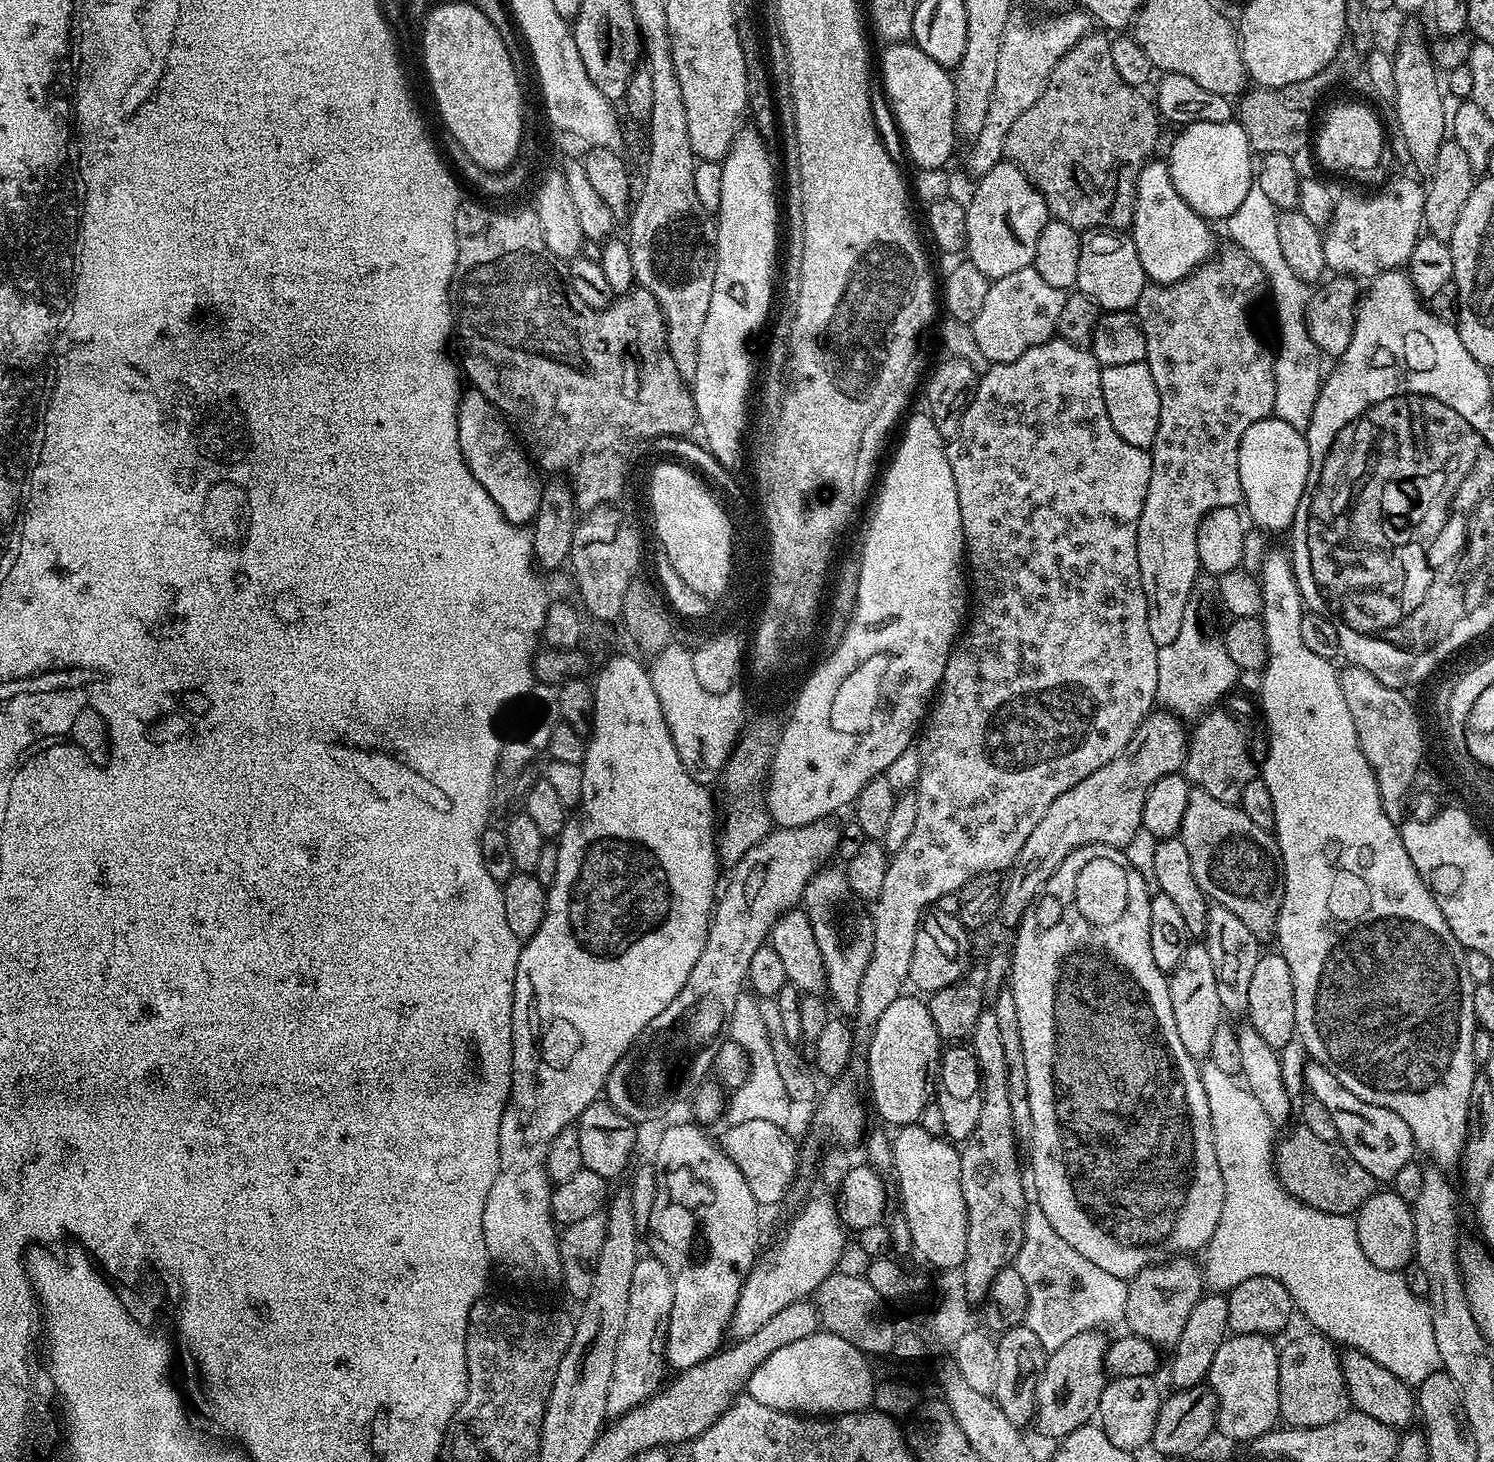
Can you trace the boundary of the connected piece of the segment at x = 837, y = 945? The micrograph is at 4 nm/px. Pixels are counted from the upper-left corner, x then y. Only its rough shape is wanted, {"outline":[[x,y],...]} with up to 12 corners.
{"outline":[[824,866],[805,888],[831,1003],[856,1012],[874,950],[865,901]]}

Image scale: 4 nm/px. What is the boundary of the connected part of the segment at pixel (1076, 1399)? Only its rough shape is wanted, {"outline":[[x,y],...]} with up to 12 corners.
{"outline":[[1106,1340],[1044,1361],[1034,1428],[1053,1442],[1100,1411]]}

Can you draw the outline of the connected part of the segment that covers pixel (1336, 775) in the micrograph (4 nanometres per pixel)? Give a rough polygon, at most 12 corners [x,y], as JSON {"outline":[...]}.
{"outline":[[1287,555],[1258,568],[1296,1036],[1441,1170],[1466,949],[1414,870]]}

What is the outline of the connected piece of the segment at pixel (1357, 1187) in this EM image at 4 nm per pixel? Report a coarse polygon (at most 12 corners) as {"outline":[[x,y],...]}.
{"outline":[[1302,1126],[1274,1148],[1280,1186],[1352,1216],[1378,1191],[1343,1144]]}

